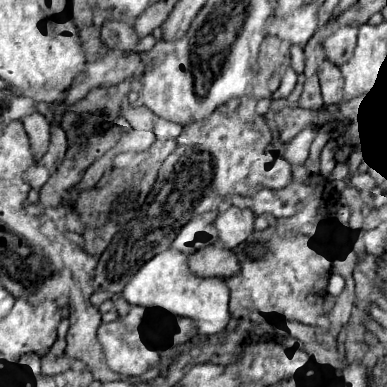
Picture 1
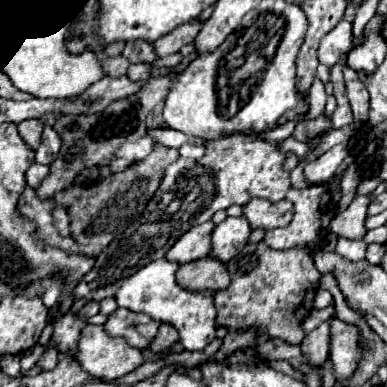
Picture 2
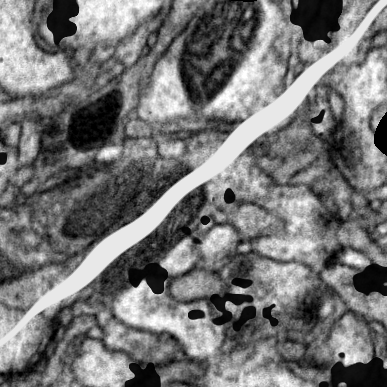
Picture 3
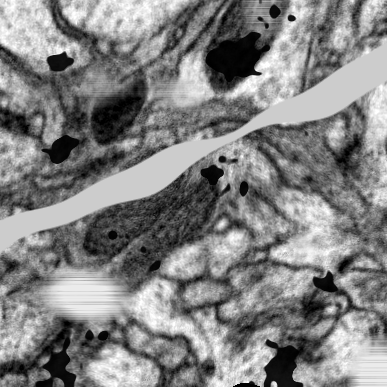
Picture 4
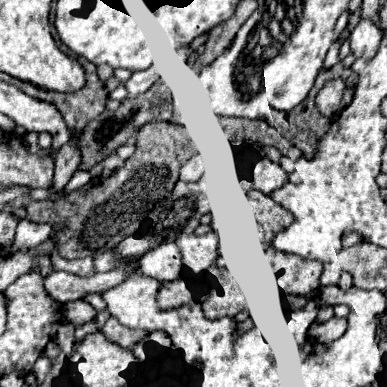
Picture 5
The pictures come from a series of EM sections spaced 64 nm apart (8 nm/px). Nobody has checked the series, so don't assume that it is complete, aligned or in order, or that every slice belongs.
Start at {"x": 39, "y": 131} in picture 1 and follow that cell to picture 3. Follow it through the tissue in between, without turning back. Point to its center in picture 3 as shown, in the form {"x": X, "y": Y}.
{"x": 11, "y": 136}

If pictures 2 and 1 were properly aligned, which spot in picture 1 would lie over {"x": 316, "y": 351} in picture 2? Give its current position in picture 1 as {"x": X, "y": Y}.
{"x": 328, "y": 332}

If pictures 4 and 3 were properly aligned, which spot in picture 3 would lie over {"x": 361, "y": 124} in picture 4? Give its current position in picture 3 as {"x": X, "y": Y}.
{"x": 340, "y": 104}

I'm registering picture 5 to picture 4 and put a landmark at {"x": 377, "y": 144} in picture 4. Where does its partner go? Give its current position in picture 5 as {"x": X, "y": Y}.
{"x": 371, "y": 104}

